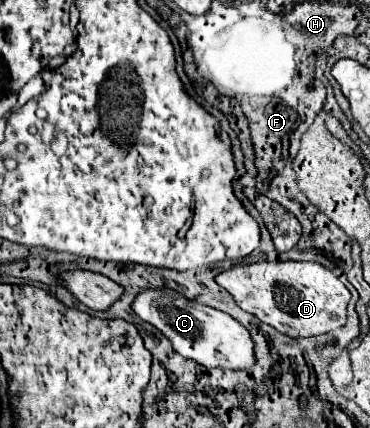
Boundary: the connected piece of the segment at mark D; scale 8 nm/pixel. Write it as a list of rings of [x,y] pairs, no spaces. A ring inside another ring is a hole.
[[[260,261],[254,265],[234,265],[216,277],[238,307],[256,315],[262,323],[274,327],[288,337],[314,337],[328,333],[346,319],[350,291],[326,267],[300,261]]]

